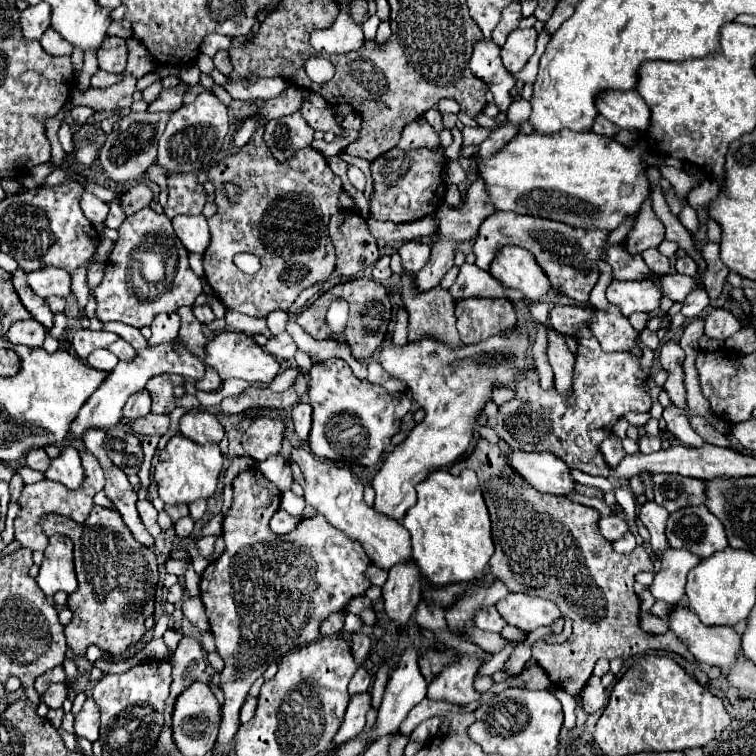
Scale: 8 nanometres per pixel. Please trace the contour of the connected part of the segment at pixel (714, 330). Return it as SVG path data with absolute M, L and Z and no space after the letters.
M714 307L704 317L704 335L712 339L728 339L740 329L740 321L734 317L732 311Z

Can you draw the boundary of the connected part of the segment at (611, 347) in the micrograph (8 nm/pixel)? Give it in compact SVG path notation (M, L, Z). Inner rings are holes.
M608 305L608 309L594 307L594 317L586 325L604 351L628 351L634 357L642 357L642 349L638 347L638 331L632 329L616 305Z

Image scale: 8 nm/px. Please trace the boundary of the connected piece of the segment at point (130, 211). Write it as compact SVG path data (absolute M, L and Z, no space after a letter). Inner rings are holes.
M136 183L134 187L130 187L128 193L122 195L122 211L126 217L134 215L136 211L148 207L148 203L152 201L152 191L144 185L144 183Z

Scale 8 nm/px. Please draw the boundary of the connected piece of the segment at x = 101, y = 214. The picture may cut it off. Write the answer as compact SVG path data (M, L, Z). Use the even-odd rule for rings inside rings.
M84 191L84 193L82 193L80 209L82 209L82 213L86 215L86 219L88 219L92 225L104 223L106 215L108 215L108 205L106 205L104 201L100 201L100 199L98 199L94 193L90 193L90 191Z

